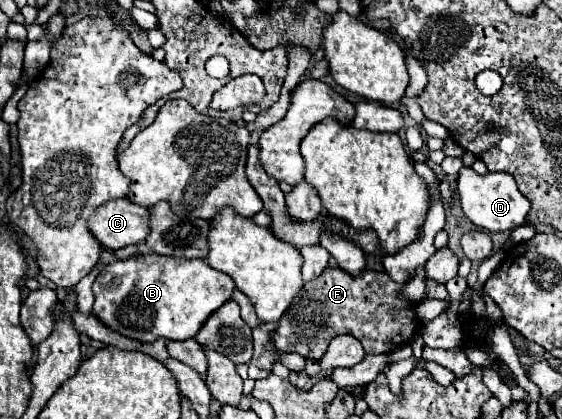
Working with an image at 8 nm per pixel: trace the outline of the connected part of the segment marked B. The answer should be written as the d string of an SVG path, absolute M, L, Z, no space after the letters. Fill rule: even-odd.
M147 252L99 270L93 282L93 314L111 330L141 342L155 342L157 338L187 340L195 338L207 318L231 300L233 290L235 282L227 274L213 270L205 260Z

